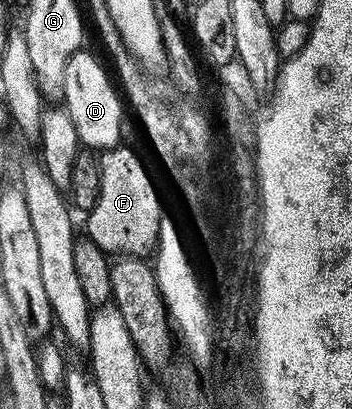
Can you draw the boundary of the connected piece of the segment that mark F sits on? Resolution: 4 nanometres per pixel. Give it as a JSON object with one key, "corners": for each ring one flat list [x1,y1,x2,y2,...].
{"corners":[[126,145,100,152,97,163,97,200,89,211,87,238,109,257,141,257,157,240,157,199,141,159]]}

